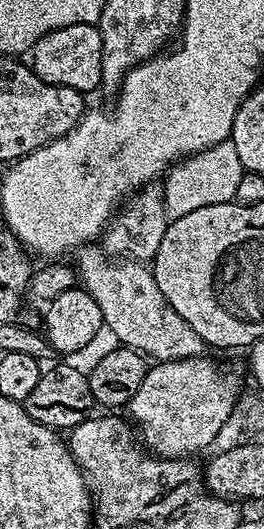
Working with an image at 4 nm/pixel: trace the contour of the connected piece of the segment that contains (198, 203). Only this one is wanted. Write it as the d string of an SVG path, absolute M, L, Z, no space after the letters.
M228 139L205 149L204 152L183 158L178 164L170 167L164 179L163 201L167 218L182 218L199 207L233 200L244 173L245 169L240 163L236 147Z

